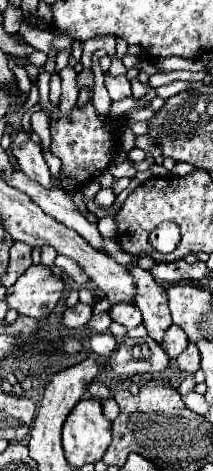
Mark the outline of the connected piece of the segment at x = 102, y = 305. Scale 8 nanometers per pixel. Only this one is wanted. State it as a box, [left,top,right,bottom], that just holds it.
[87,299,111,333]

